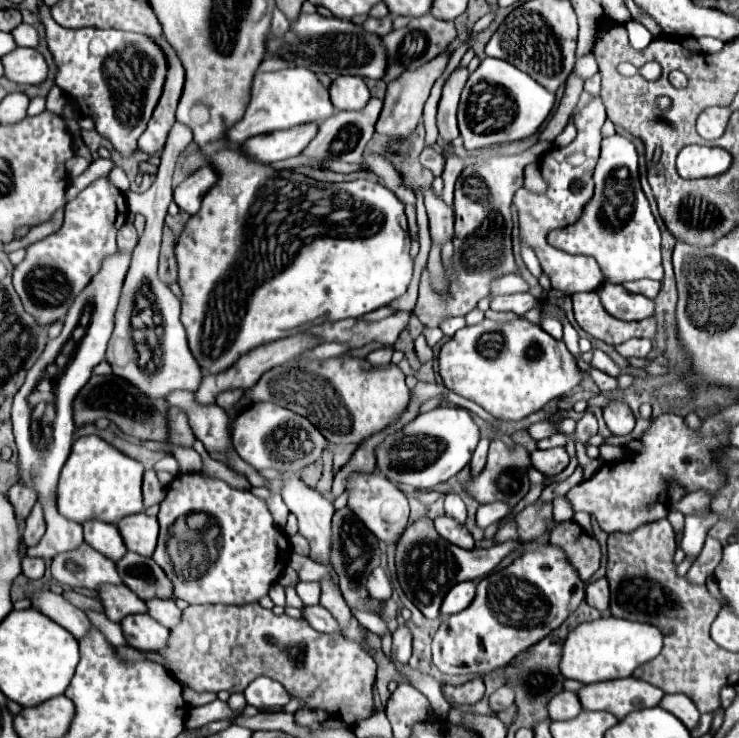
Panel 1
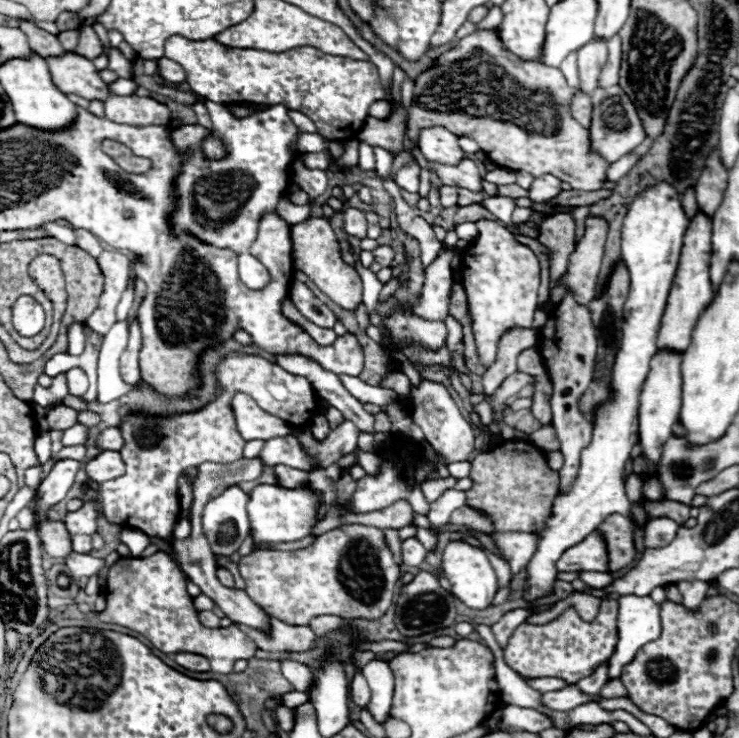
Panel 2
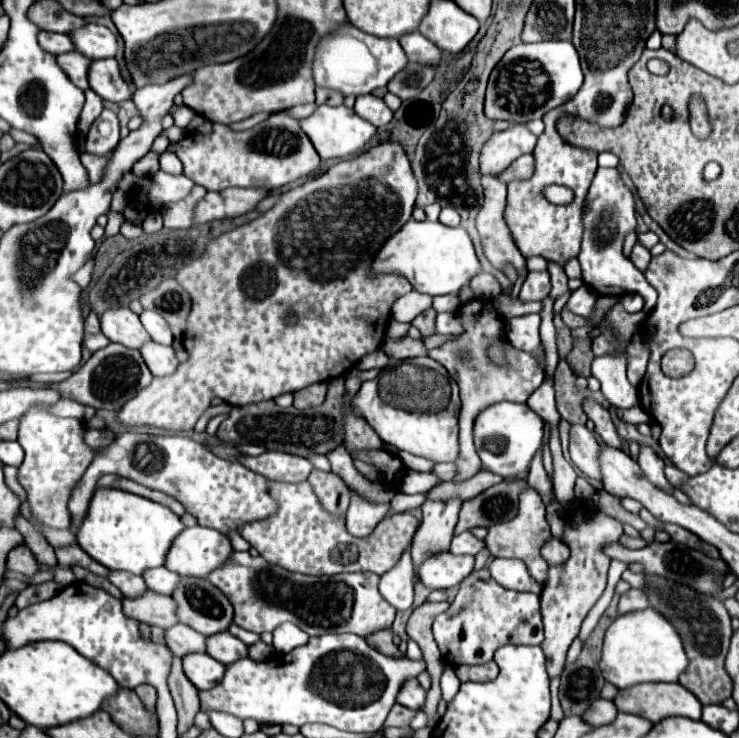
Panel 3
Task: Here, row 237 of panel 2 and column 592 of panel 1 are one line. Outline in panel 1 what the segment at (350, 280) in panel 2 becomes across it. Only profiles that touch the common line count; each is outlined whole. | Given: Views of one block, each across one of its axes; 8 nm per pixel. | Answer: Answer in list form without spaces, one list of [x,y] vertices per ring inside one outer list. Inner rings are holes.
[[[596,292],[574,294],[572,302],[574,302],[574,316],[580,328],[606,344],[618,346],[630,338],[652,338],[654,336],[654,330],[656,330],[654,318],[646,318],[638,322],[618,320],[604,310]]]

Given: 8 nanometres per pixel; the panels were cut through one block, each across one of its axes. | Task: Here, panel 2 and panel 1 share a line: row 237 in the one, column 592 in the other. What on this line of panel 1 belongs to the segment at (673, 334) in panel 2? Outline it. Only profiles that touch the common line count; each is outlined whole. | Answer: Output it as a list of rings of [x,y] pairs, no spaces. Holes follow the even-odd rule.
[[[630,676],[624,680],[584,686],[578,692],[578,698],[584,710],[606,710],[622,720],[634,710],[658,706],[664,692],[640,678]]]

